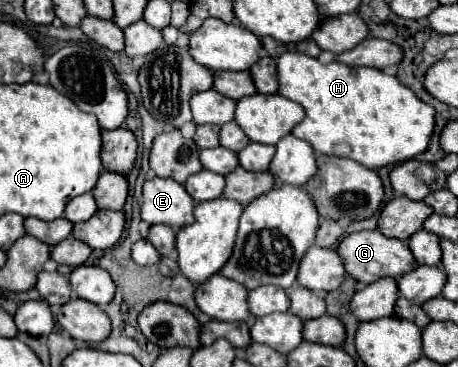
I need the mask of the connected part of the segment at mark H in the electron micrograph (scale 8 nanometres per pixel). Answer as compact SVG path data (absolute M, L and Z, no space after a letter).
M284 52L274 60L278 70L278 94L298 102L306 112L304 120L294 126L292 134L306 140L318 154L346 156L370 170L378 170L386 164L412 160L428 148L434 130L434 108L418 100L396 76L382 74L376 68L350 68L340 62L322 64L300 52Z

